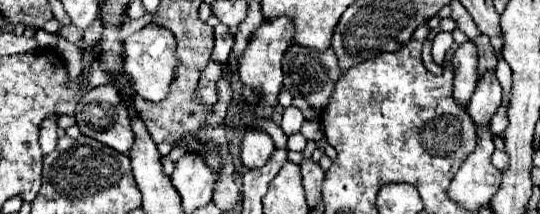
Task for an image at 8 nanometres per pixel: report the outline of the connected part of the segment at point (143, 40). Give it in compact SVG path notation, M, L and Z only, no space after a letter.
M144 26L124 42L122 70L140 96L144 96L150 102L160 102L168 96L170 82L174 80L174 68L176 68L174 54L176 54L176 38L166 28Z

